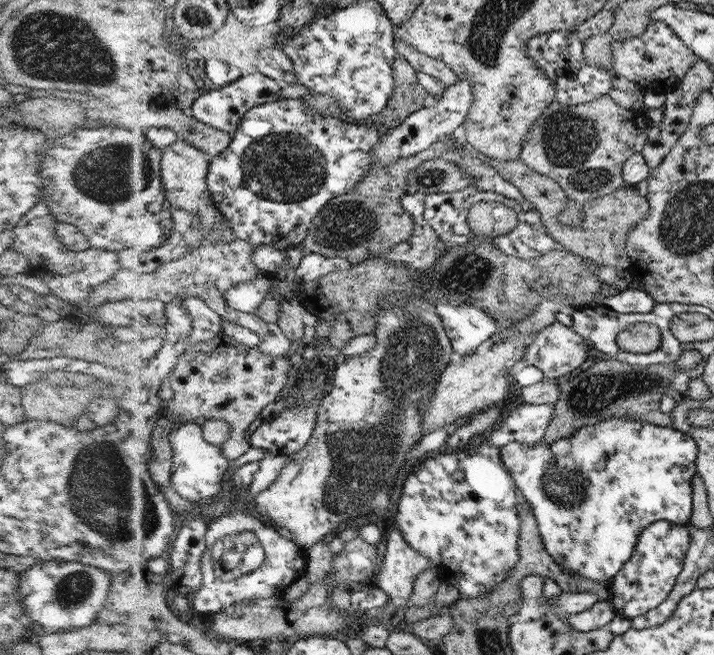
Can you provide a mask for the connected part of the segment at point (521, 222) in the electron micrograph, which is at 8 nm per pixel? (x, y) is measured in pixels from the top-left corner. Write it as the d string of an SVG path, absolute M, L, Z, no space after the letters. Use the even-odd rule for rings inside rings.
M512 204L512 208L518 212L517 227L508 234L493 238L493 244L504 251L504 254L531 260L543 257L560 247L547 233L540 214L536 210L530 212L530 220L524 220L524 210L520 210L518 204L516 206Z

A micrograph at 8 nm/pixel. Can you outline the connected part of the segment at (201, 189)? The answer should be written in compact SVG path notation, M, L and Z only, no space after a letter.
M183 138L176 145L166 147L164 150L163 181L173 208L183 208L193 212L203 220L205 228L213 228L216 224L221 226L221 222L225 220L225 214L217 206L208 184L212 157Z

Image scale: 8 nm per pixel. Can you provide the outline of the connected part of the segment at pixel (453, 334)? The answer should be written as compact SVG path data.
M438 304L434 309L458 354L472 354L496 332L495 318L483 308L471 304Z

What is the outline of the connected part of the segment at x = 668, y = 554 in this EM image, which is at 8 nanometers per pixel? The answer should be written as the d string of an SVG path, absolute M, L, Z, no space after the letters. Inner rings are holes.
M658 521L643 531L631 561L609 579L608 601L616 606L618 616L640 617L667 600L686 564L691 542L687 526L672 522Z

